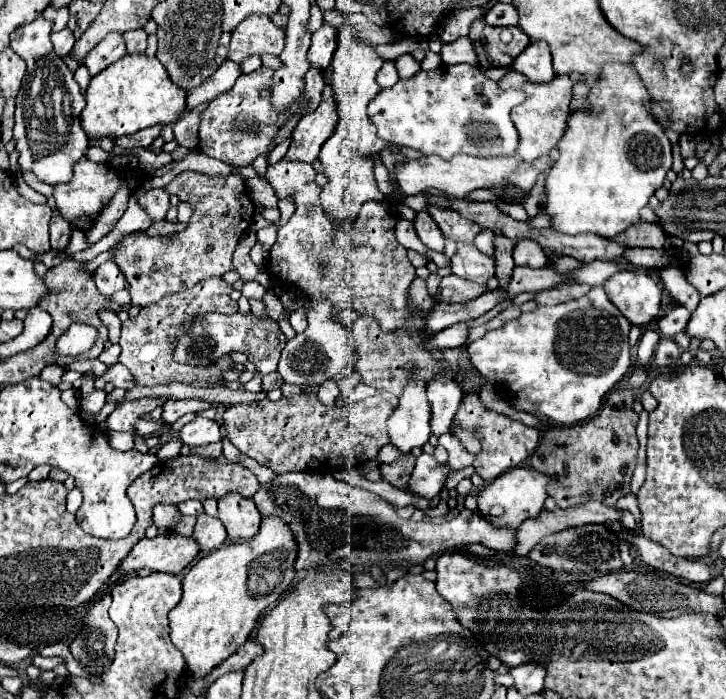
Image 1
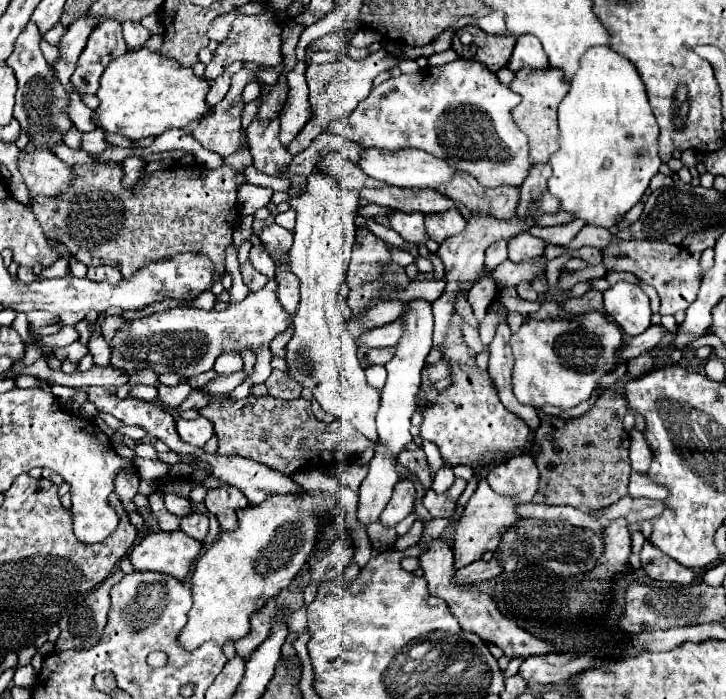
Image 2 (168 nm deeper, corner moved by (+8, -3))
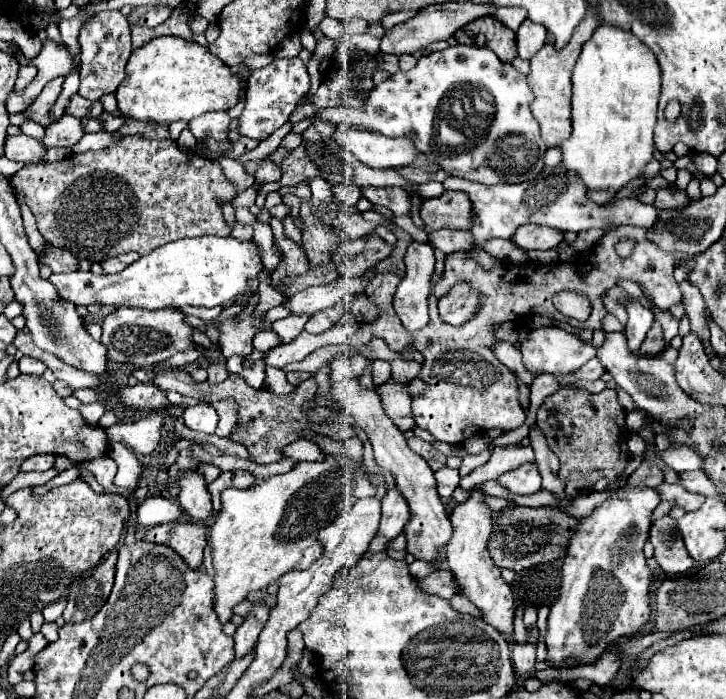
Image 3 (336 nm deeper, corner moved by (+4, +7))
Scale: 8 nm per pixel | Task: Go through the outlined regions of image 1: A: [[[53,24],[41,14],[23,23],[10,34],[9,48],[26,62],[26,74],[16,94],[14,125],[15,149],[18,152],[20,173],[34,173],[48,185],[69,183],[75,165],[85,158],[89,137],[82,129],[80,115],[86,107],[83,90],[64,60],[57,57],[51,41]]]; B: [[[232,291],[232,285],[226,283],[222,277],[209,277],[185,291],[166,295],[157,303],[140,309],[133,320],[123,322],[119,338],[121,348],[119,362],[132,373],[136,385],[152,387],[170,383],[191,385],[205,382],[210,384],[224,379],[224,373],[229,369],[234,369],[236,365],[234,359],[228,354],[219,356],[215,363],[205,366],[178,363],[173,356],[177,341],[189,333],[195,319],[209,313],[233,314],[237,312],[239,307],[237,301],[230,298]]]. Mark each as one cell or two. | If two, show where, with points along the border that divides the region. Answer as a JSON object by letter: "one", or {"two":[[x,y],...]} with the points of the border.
{"A":"one","B":"one"}

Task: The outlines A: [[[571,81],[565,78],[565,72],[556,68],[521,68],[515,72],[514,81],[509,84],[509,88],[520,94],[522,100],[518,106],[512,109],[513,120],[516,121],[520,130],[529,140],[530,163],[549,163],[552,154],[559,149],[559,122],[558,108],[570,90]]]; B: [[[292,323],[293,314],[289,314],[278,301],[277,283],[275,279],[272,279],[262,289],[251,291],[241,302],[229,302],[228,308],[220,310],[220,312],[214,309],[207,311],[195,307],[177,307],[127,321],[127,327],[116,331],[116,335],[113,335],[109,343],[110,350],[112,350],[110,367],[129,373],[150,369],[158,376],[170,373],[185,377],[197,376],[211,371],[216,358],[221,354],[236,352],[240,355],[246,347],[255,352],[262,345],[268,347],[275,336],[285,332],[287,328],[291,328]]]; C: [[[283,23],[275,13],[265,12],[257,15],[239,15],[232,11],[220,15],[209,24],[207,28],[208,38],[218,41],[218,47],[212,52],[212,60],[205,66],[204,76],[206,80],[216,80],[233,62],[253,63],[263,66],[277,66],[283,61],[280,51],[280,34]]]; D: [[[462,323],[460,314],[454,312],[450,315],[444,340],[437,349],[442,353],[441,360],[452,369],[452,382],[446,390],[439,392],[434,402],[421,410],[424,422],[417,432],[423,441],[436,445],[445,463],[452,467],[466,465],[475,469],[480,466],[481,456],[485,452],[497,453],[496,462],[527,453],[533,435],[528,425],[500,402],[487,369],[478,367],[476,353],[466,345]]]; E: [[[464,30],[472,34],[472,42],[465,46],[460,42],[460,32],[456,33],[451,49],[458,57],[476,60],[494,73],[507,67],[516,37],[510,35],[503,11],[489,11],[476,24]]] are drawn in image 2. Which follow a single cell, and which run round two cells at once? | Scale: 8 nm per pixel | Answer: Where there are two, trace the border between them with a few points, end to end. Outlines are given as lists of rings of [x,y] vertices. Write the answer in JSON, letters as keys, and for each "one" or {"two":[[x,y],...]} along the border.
{"A":"one","B":"one","C":{"two":[[239,15],[231,22],[227,34],[221,42]]},"D":"one","E":{"two":[[476,23],[487,33],[509,35]]}}

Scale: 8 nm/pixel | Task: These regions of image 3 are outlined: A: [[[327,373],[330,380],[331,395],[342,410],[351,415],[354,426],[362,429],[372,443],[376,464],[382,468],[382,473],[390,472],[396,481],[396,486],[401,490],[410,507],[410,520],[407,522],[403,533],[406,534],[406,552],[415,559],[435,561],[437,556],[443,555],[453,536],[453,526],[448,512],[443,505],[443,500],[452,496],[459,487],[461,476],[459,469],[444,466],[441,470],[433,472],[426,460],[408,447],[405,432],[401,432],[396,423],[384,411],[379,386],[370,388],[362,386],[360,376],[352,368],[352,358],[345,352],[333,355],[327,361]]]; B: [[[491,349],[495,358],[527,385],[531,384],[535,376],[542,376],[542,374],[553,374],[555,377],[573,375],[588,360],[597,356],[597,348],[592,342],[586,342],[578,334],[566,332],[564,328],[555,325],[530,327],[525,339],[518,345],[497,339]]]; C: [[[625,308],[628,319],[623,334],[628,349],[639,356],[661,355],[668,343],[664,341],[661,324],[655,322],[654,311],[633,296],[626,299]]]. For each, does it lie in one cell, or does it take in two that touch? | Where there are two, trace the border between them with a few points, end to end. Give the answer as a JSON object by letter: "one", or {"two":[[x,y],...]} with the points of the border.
{"A":{"two":[[435,473],[436,491],[441,498]]},"B":{"two":[[518,345],[522,363],[533,377]]},"C":{"two":[[654,321],[645,333],[645,338],[636,350],[637,352]]}}

